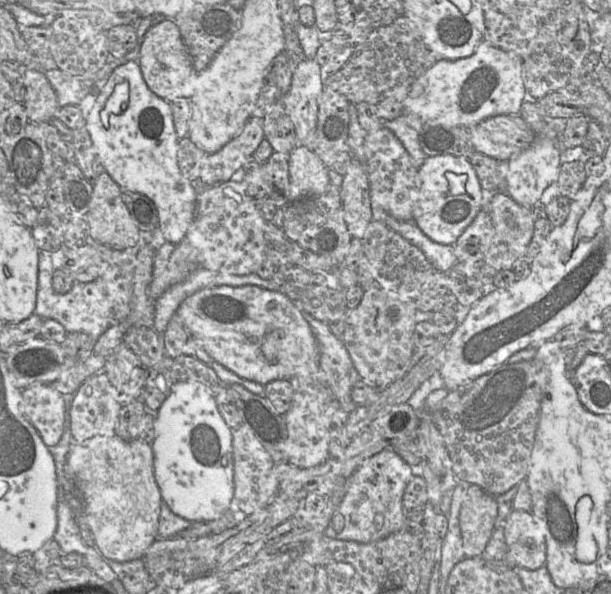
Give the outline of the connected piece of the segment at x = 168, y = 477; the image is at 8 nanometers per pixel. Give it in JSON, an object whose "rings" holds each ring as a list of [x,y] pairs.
{"rings":[[[176,381],[154,422],[154,476],[163,502],[190,521],[213,521],[233,506],[233,432],[219,412],[214,394],[197,381]]]}

